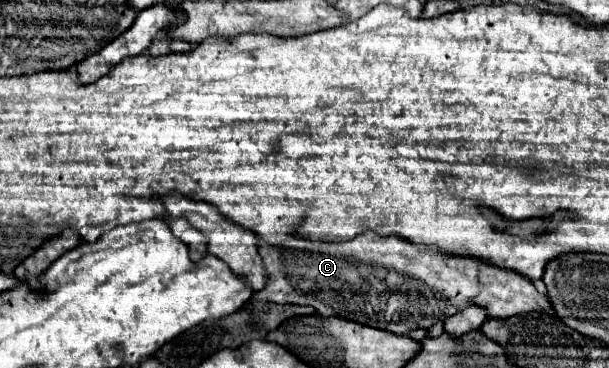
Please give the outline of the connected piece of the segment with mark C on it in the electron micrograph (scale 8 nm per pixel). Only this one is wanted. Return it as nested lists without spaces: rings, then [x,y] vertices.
[[[364,231],[362,235],[356,235],[354,239],[344,241],[344,243],[324,243],[324,241],[312,241],[312,239],[300,237],[300,235],[290,235],[290,237],[286,239],[286,247],[268,245],[268,243],[264,243],[260,237],[258,237],[258,241],[260,241],[260,243],[258,243],[258,253],[260,253],[262,263],[264,263],[264,269],[266,269],[266,273],[268,273],[268,281],[266,281],[266,287],[264,287],[264,289],[260,289],[260,291],[256,291],[256,293],[252,295],[252,299],[244,305],[244,309],[246,309],[250,303],[254,303],[254,301],[312,305],[312,307],[318,311],[318,315],[322,315],[322,317],[344,317],[344,319],[350,319],[350,321],[356,321],[356,323],[362,323],[362,325],[386,329],[386,331],[396,333],[396,335],[408,335],[408,331],[418,329],[418,327],[432,327],[432,325],[438,323],[440,319],[446,319],[446,317],[452,315],[450,319],[446,319],[444,329],[446,329],[450,335],[458,335],[458,337],[464,335],[464,333],[468,333],[468,331],[480,329],[488,317],[502,317],[502,319],[504,319],[504,317],[512,317],[512,315],[526,313],[526,311],[546,311],[546,313],[554,315],[552,309],[550,309],[548,297],[540,295],[540,293],[536,291],[536,287],[532,285],[532,281],[526,279],[524,275],[520,275],[520,273],[516,273],[516,271],[506,271],[506,269],[502,269],[502,267],[498,267],[498,265],[490,265],[490,263],[486,263],[486,261],[480,261],[478,257],[470,257],[470,255],[466,255],[466,257],[464,257],[464,255],[446,255],[446,253],[436,251],[434,247],[418,247],[416,243],[410,243],[408,239],[402,239],[402,237],[398,237],[398,235],[382,237],[382,235],[378,235],[376,231]]]

